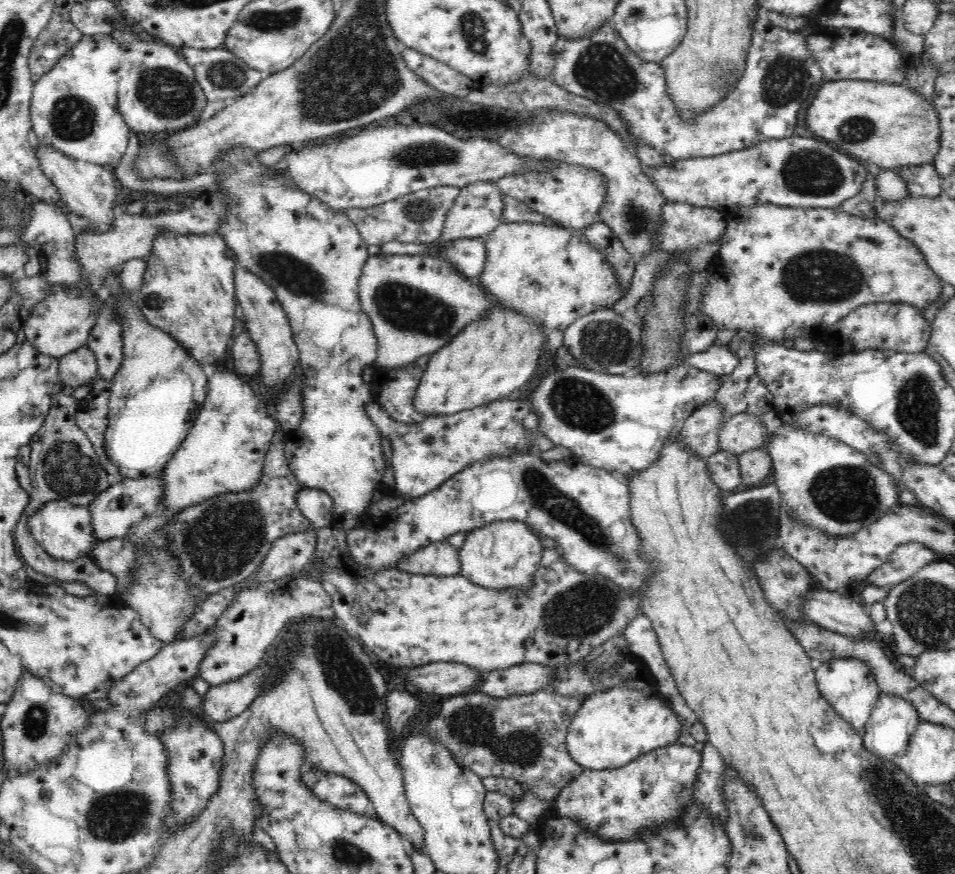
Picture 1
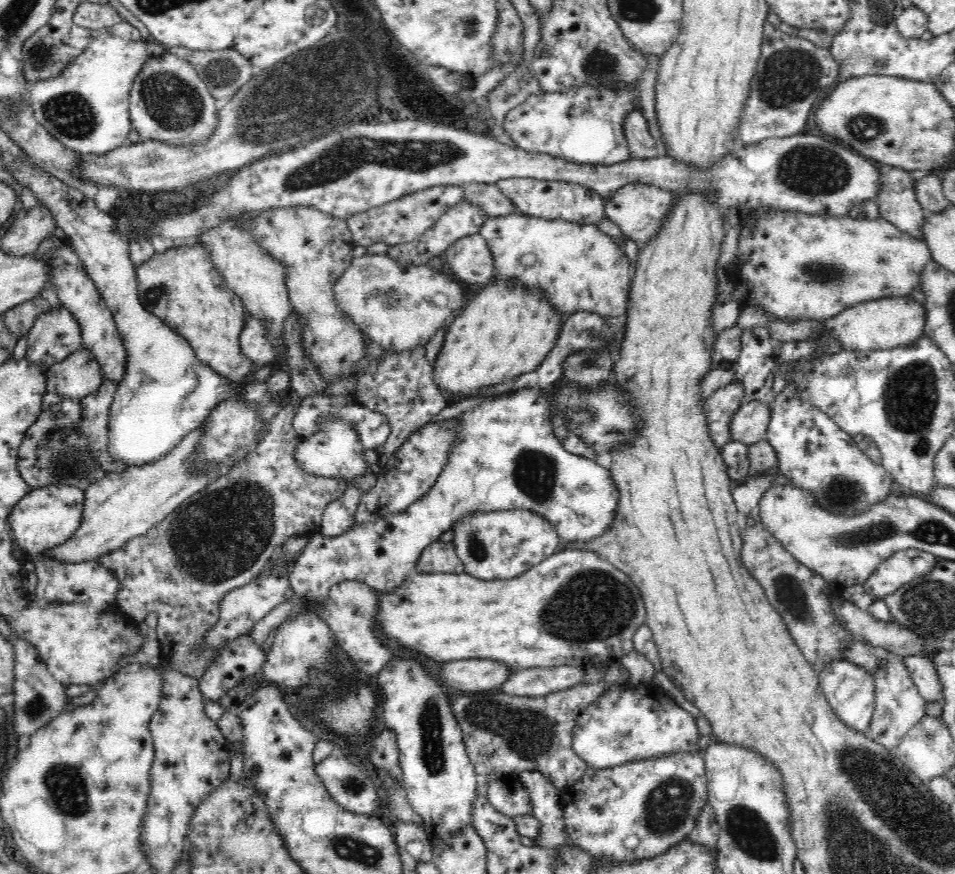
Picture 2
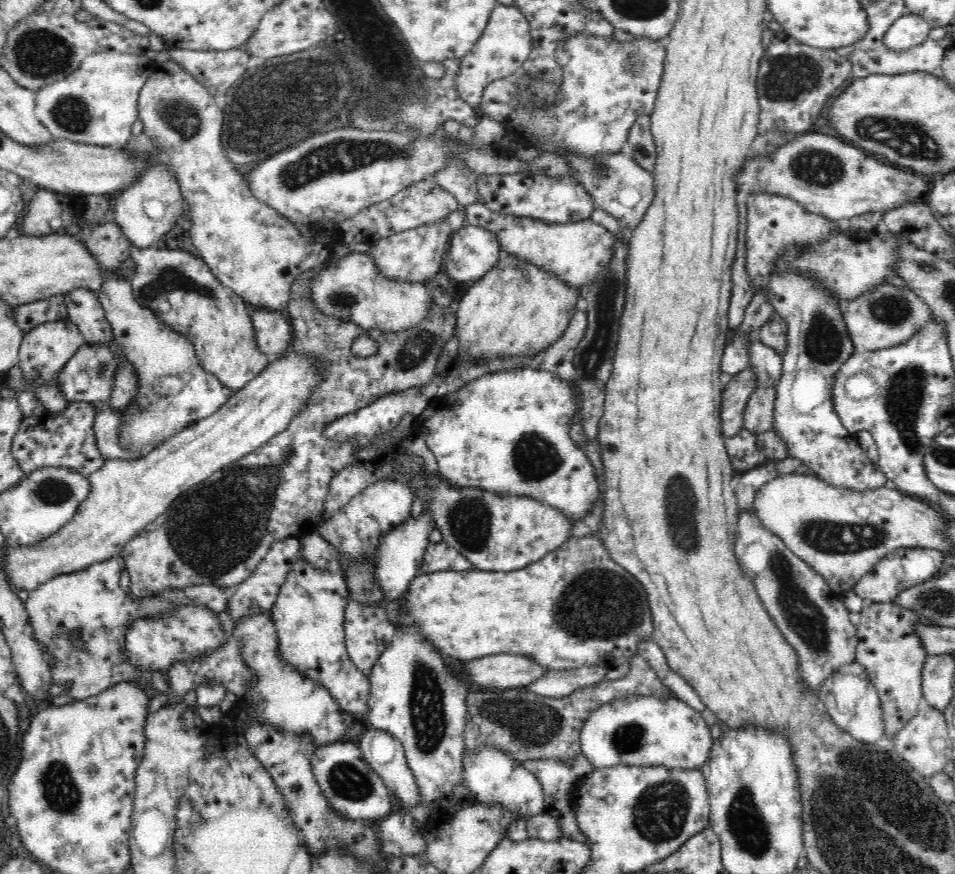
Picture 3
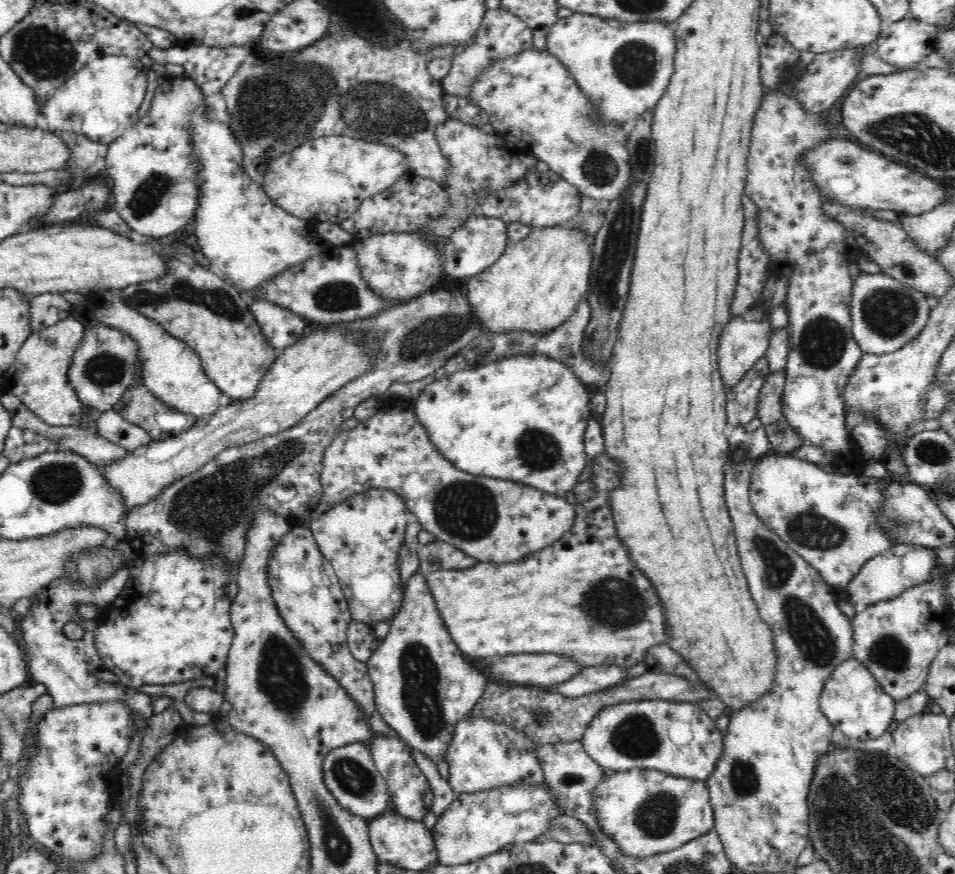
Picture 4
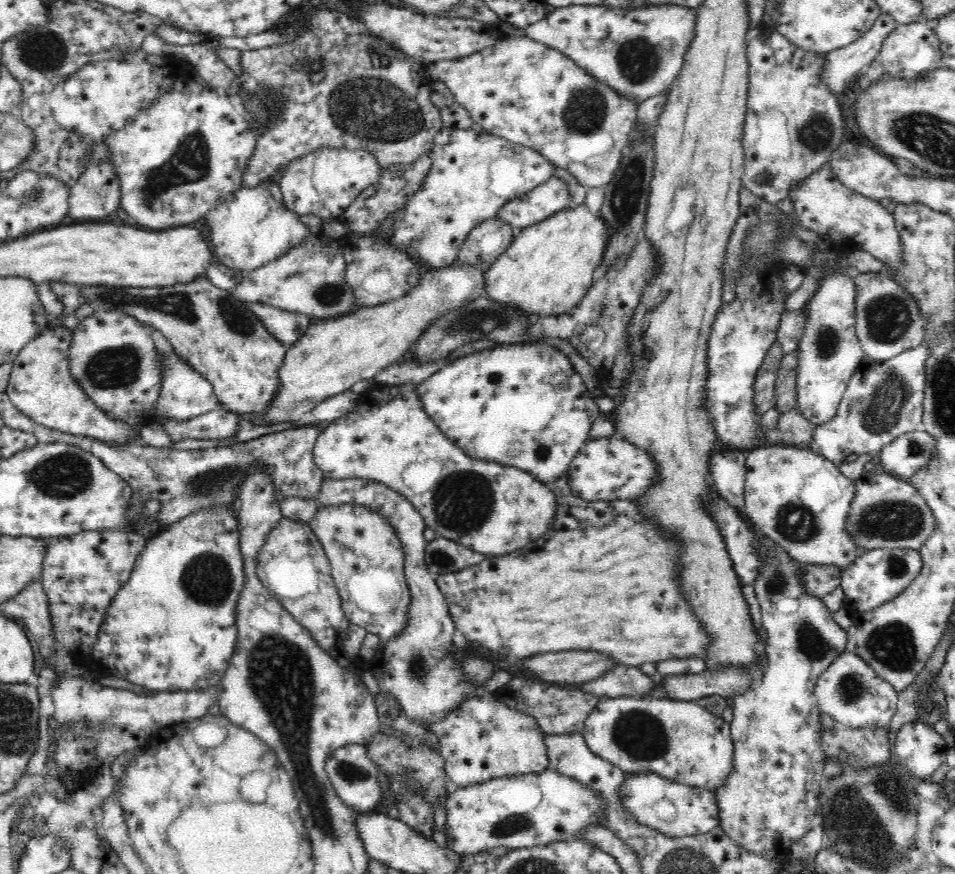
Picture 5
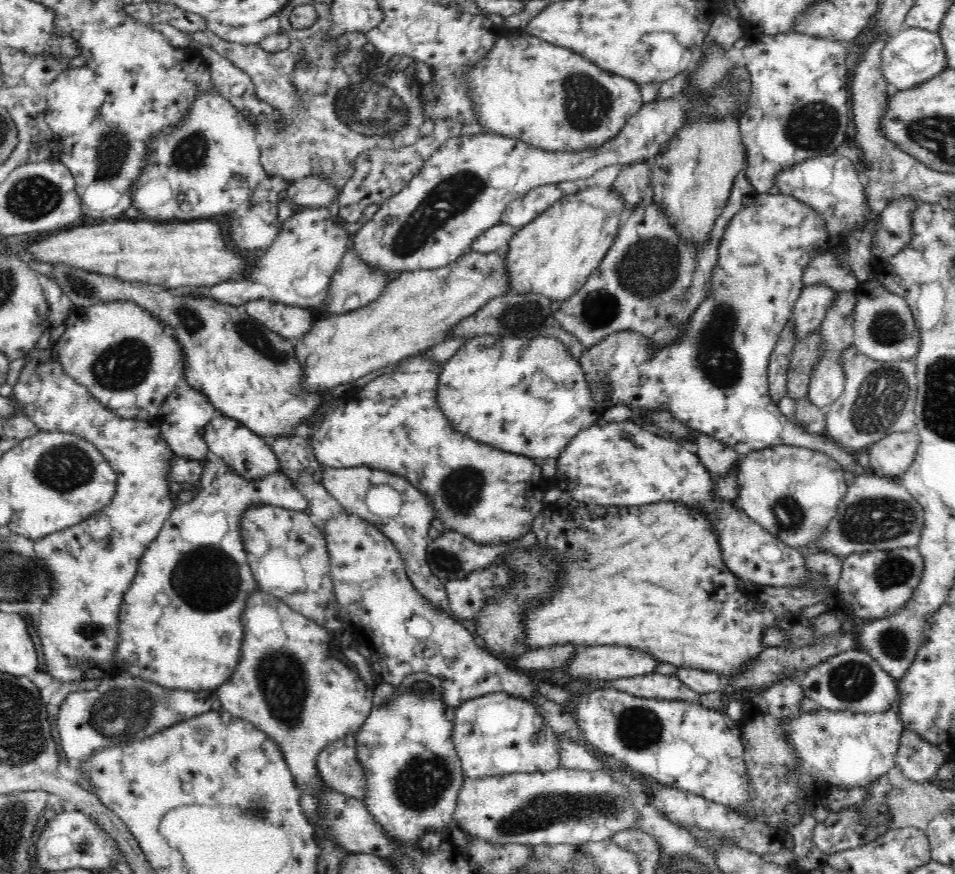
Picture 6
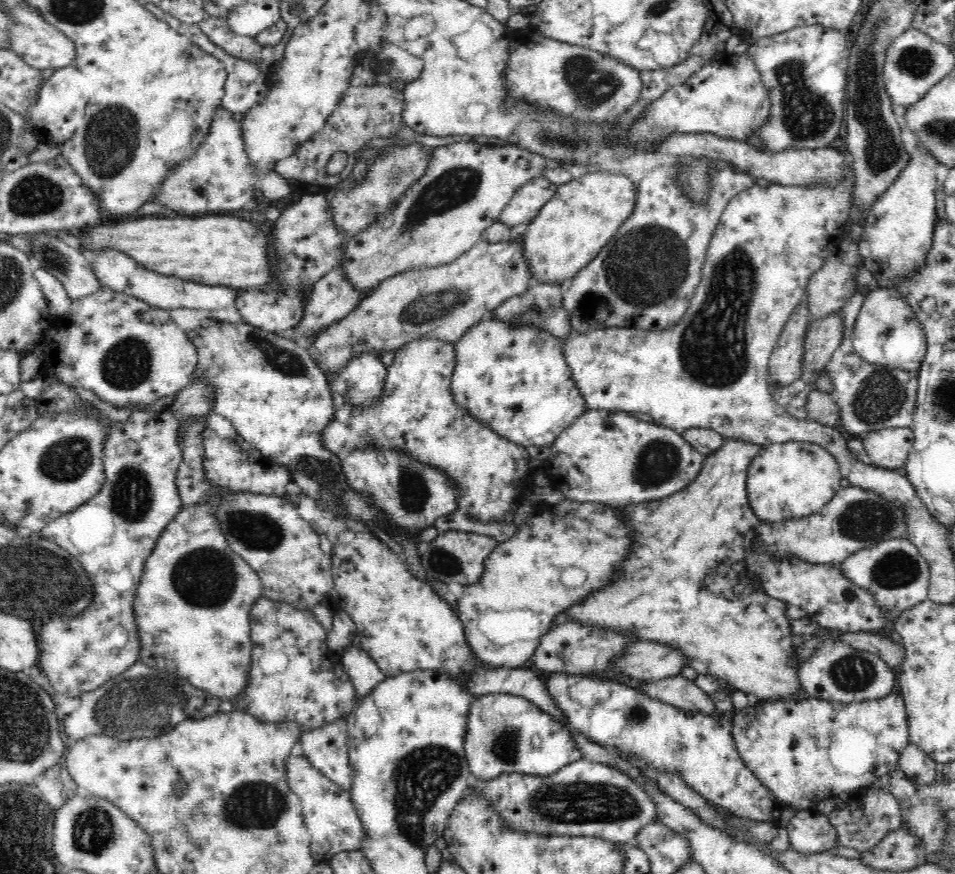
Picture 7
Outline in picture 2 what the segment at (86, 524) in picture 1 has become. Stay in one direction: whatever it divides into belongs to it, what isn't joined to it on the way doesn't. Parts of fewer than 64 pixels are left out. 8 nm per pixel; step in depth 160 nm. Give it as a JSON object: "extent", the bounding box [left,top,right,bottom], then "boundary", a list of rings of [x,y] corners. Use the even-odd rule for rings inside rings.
{"extent":[8,482,85,556],"boundary":[[[52,482],[40,488],[32,488],[26,496],[22,496],[22,500],[18,500],[10,514],[8,523],[13,539],[32,556],[54,550],[80,528],[84,506],[85,491],[78,486]]]}

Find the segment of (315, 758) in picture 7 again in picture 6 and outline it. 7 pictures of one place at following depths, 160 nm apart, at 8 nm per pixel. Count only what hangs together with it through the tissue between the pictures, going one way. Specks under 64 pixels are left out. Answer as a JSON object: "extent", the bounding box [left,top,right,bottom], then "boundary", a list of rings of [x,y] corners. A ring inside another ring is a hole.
{"extent":[316,734,366,800],"boundary":[[[350,734],[322,748],[316,756],[321,780],[336,792],[362,800],[366,796],[366,773],[356,757],[355,736]]]}

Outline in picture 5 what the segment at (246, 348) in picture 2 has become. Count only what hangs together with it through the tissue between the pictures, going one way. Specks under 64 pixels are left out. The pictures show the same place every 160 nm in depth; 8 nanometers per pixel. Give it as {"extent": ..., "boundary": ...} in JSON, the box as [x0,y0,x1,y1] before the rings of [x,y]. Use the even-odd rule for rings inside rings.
{"extent":[248,303,311,350],"boundary":[[[251,303],[248,306],[266,330],[285,345],[286,350],[298,342],[311,325],[311,317],[305,314],[293,313],[262,303]]]}

